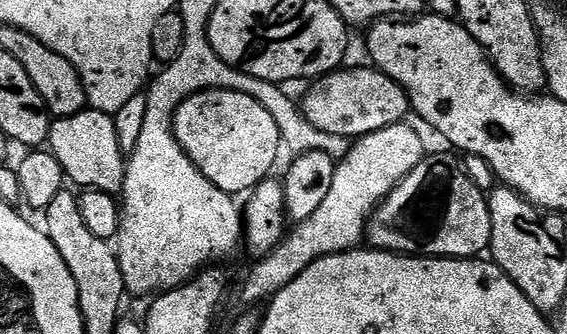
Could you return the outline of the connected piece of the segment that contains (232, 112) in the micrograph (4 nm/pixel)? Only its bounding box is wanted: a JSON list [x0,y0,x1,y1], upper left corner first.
[175,89,281,195]

